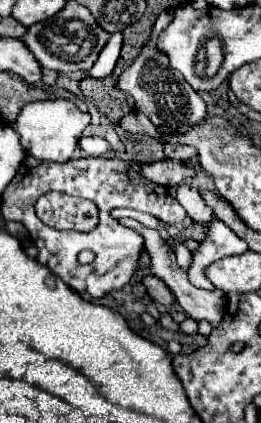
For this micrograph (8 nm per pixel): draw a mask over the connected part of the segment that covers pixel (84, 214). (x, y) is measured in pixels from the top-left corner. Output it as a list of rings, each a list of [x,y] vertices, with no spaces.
[[[48,192],[36,202],[38,218],[58,230],[90,232],[98,224],[98,208],[84,198]]]

